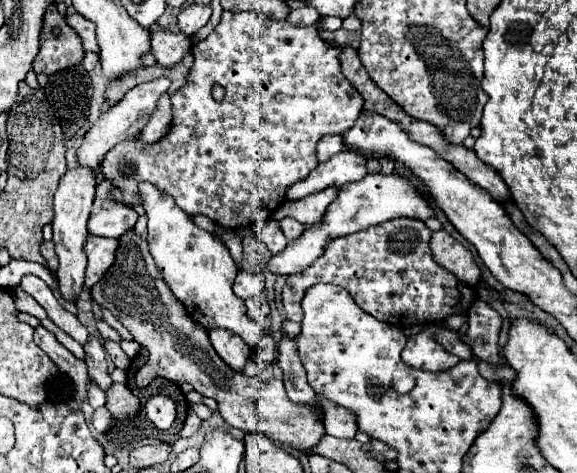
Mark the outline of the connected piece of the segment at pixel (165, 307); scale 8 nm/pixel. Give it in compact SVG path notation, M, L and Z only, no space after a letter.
M128 230L120 236L118 250L116 250L116 260L114 260L112 268L104 274L104 278L96 286L92 286L92 300L96 304L112 310L116 314L116 318L122 322L122 326L126 326L132 332L132 336L142 346L148 348L148 352L150 352L148 364L144 368L140 368L140 372L136 374L136 384L138 386L146 386L156 376L168 378L168 380L178 382L178 384L188 382L202 396L216 398L220 416L234 428L240 428L240 430L246 430L246 432L266 434L268 438L278 440L278 442L286 442L292 448L298 448L300 452L306 452L306 454L314 448L314 444L318 444L320 436L324 434L322 416L316 414L312 408L300 408L300 406L296 406L288 400L288 396L284 392L284 386L282 386L282 370L278 368L278 364L270 364L268 368L264 368L254 378L228 368L224 364L224 360L216 354L216 350L212 348L208 332L200 324L196 324L196 320L192 320L192 316L188 316L184 304L180 304L180 300L172 294L170 286L166 284L166 280L162 276L162 270L156 266L152 254L148 250L148 242L142 236L138 236L136 230Z

